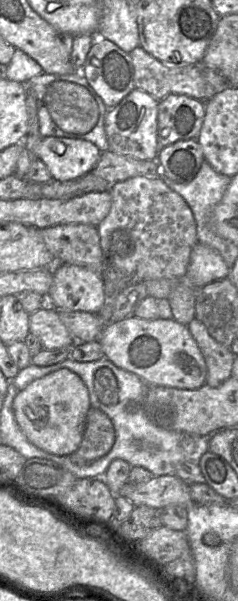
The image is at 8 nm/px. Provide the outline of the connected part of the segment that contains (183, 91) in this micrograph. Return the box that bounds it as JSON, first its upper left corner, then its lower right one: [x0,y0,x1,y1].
[130,46,205,101]

